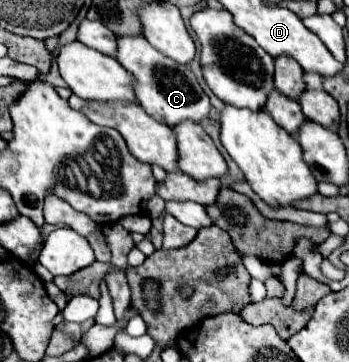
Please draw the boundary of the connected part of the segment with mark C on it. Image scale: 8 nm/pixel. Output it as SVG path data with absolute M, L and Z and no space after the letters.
M117 36L115 58L135 78L135 98L155 120L175 126L181 120L201 122L209 114L209 98L201 90L189 66L177 64L159 50L155 50L143 36Z

